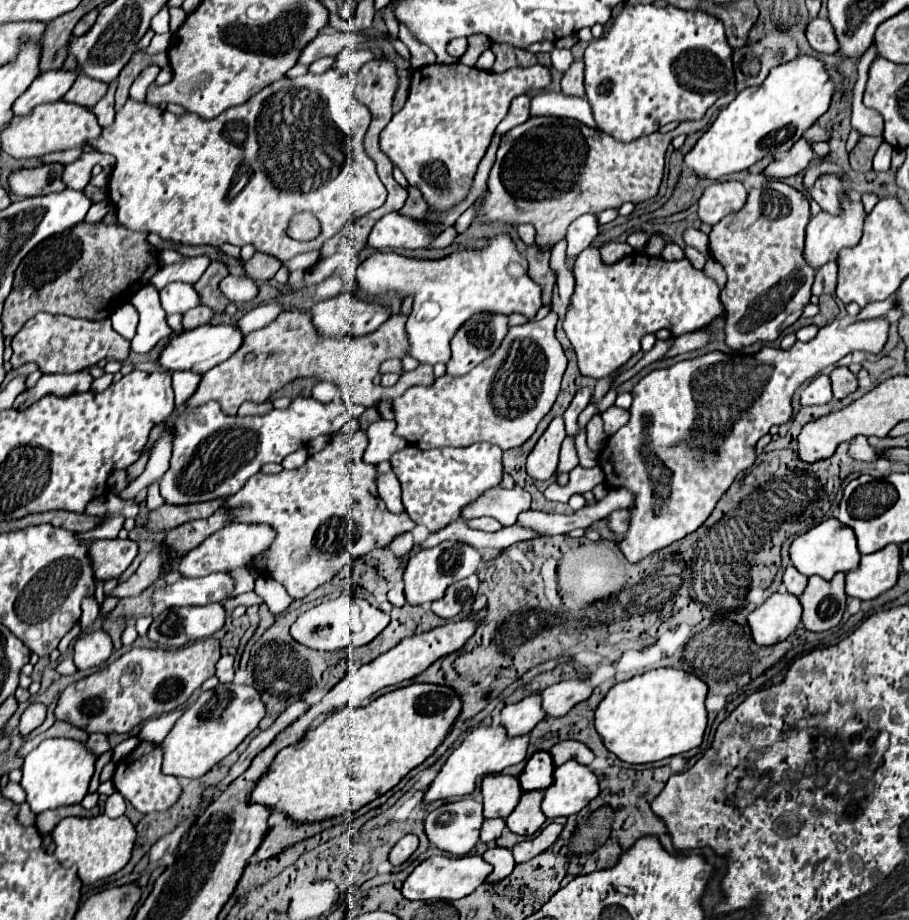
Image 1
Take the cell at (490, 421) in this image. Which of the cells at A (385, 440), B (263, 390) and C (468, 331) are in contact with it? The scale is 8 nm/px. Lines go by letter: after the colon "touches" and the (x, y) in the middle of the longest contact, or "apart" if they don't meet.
A: touches (398, 434)
B: touches (415, 385)
C: touches (481, 361)

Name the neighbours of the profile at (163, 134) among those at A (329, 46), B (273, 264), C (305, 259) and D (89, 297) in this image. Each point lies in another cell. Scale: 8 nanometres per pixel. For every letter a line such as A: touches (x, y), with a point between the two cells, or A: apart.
A: touches (344, 48)
B: touches (269, 255)
C: touches (300, 253)
D: touches (131, 229)

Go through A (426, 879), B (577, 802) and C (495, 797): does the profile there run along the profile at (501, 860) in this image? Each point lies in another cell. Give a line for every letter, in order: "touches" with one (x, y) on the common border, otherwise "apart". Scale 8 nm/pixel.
A: touches (490, 865)
B: apart
C: apart

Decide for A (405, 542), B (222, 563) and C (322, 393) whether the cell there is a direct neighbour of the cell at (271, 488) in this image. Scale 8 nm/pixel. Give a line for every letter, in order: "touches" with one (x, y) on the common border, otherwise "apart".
A: touches (396, 534)
B: touches (261, 523)
C: apart

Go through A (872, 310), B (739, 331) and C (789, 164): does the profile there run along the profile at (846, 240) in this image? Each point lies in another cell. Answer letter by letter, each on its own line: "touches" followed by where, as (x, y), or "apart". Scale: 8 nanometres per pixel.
A: apart
B: touches (803, 247)
C: apart

